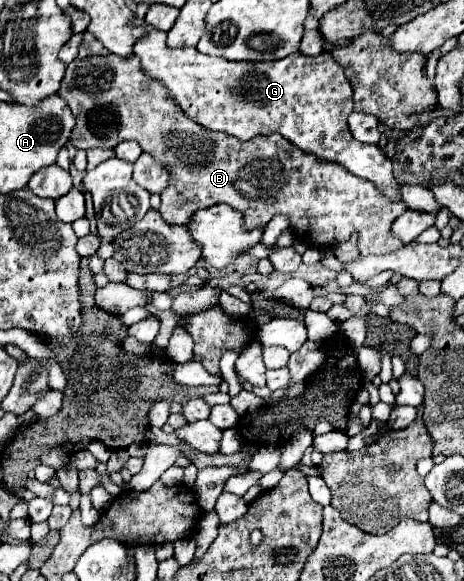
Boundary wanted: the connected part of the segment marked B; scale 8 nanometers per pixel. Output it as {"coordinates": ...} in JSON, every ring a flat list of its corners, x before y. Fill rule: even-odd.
{"coordinates":[[84,32,80,54,74,62,68,64,66,80,62,80,62,88,58,92,58,96,68,102,76,116,70,144,82,150,90,150,96,146,116,148,124,140,136,140,144,152,160,160,170,172,170,184,162,192,160,204,160,214,168,224,188,224,188,218,192,218,196,210,226,202,228,206,240,210,246,216,246,226,250,228,268,224,276,214,288,214,290,224,296,228,296,238,316,248,334,246,338,242,348,240,352,234,358,236,358,248,362,256,388,254,404,246,404,242,390,232,392,222,408,208,402,200,390,200,370,180,362,180,334,162,318,160,316,156,302,152,282,134,256,136,248,142,242,142,230,134,206,130,182,112,182,108,176,104,176,100,170,96,168,88,160,80,142,72,138,60,122,60,124,58,104,50,102,42,96,40,90,32],[82,48,96,48,94,52,100,54,90,54,82,58]]}

